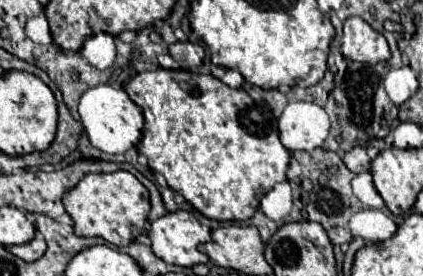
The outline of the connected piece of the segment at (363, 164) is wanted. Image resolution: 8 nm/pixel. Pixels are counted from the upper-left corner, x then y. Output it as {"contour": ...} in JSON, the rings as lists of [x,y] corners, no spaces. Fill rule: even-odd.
{"contour":[[[353,147],[349,149],[345,155],[343,155],[343,163],[349,171],[353,173],[363,173],[363,171],[369,171],[369,163],[371,159],[367,157],[365,149],[363,147]]]}

